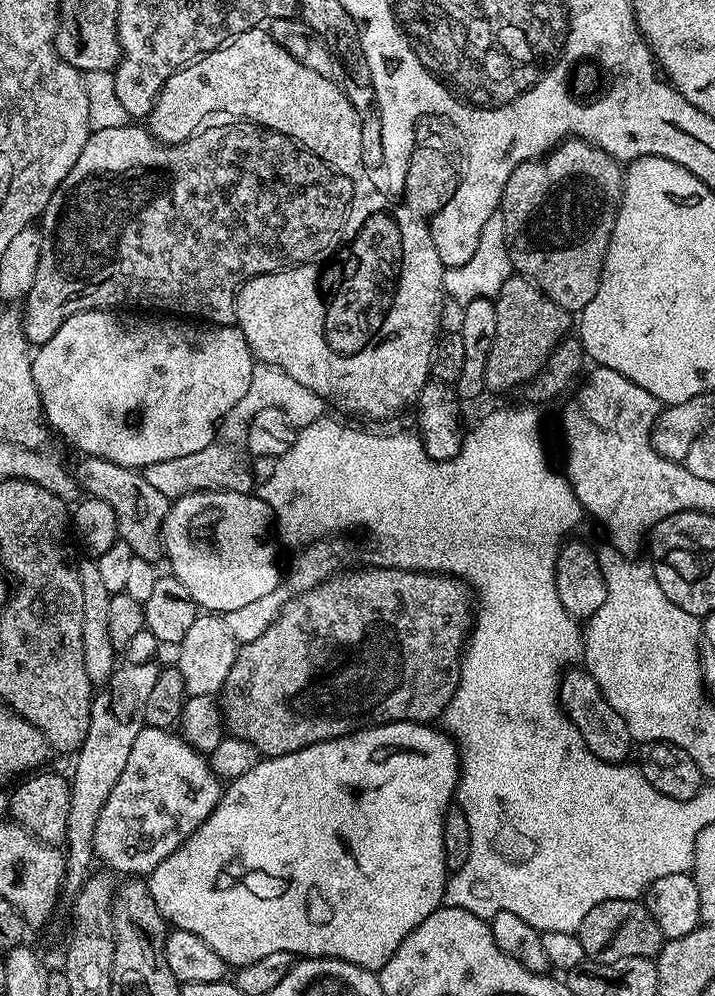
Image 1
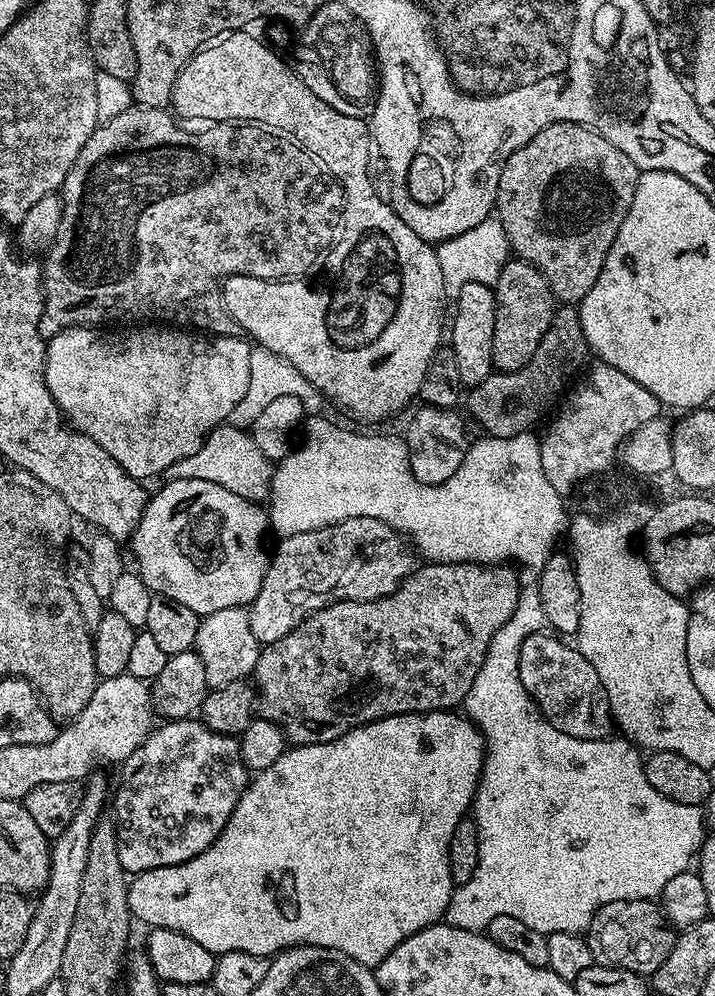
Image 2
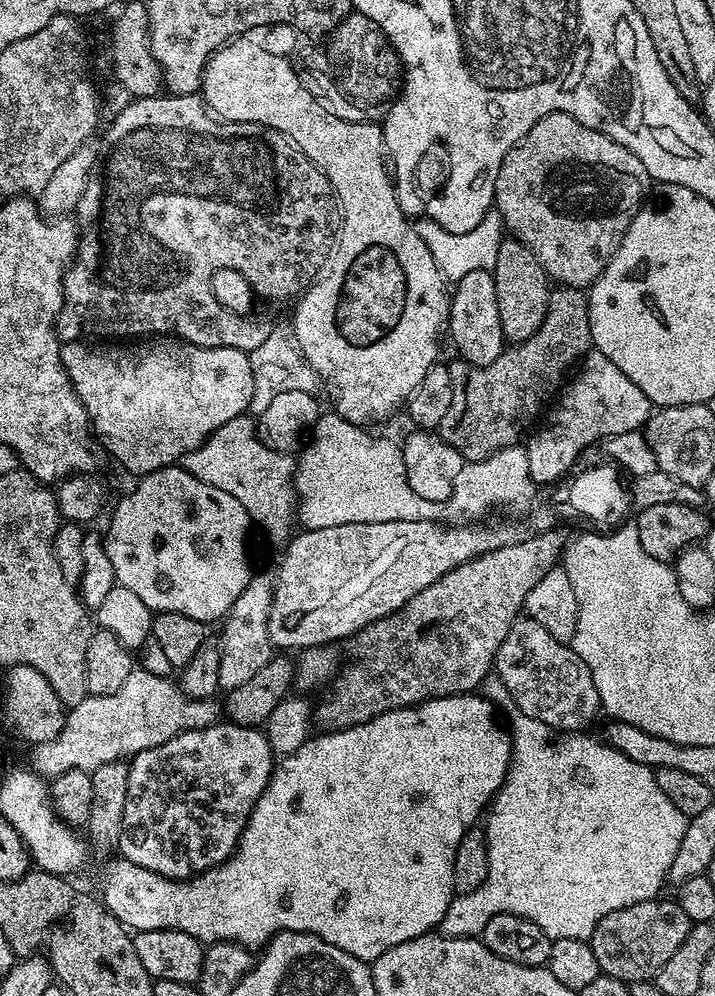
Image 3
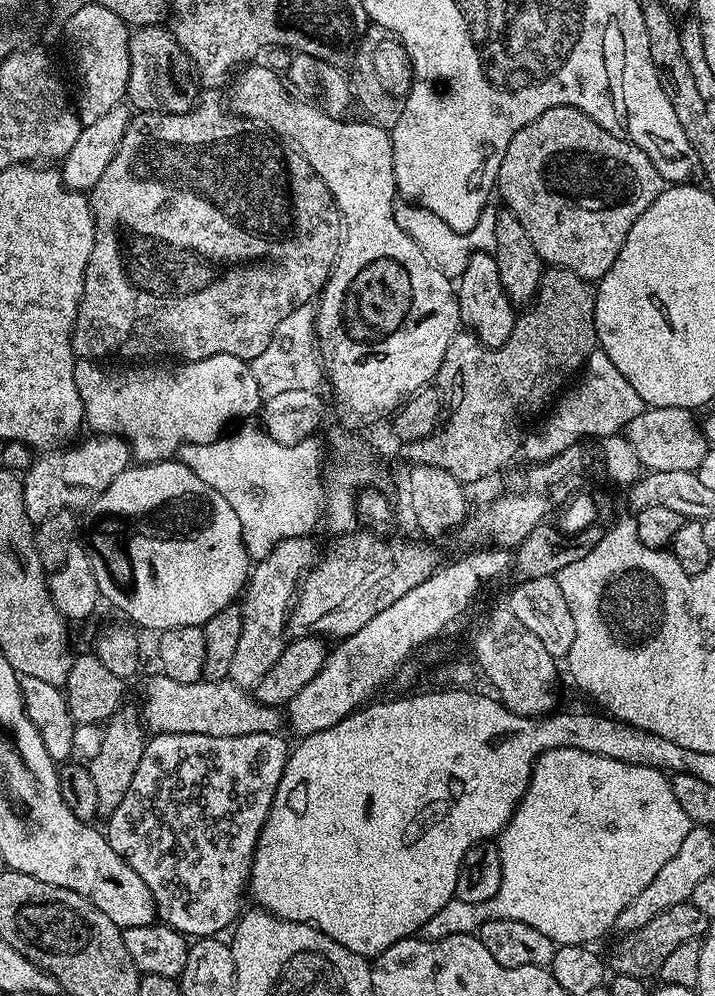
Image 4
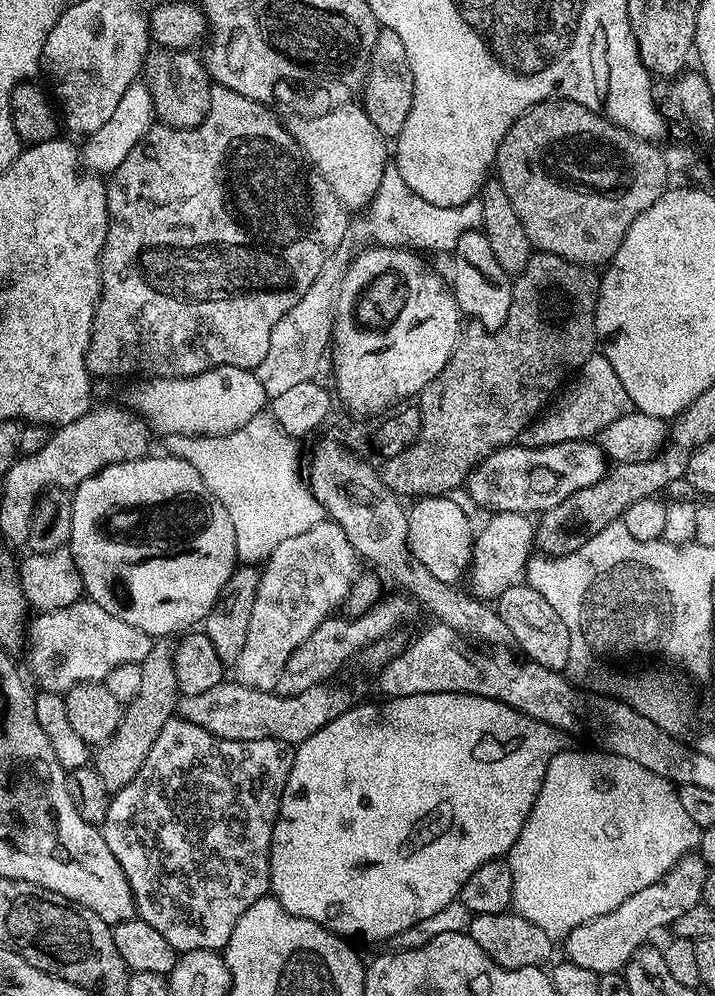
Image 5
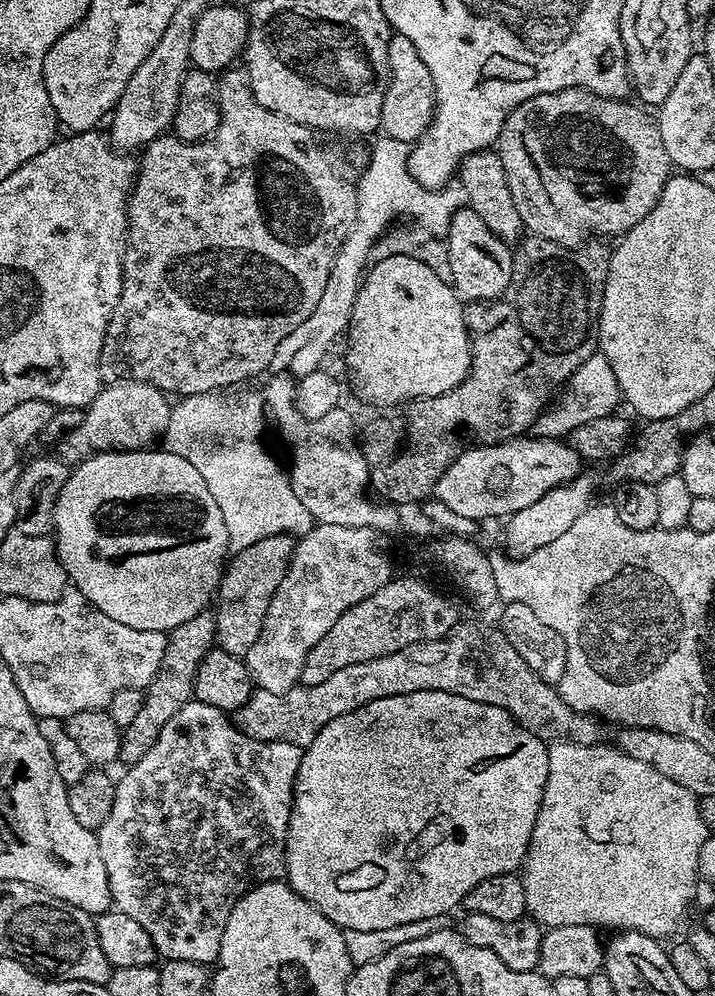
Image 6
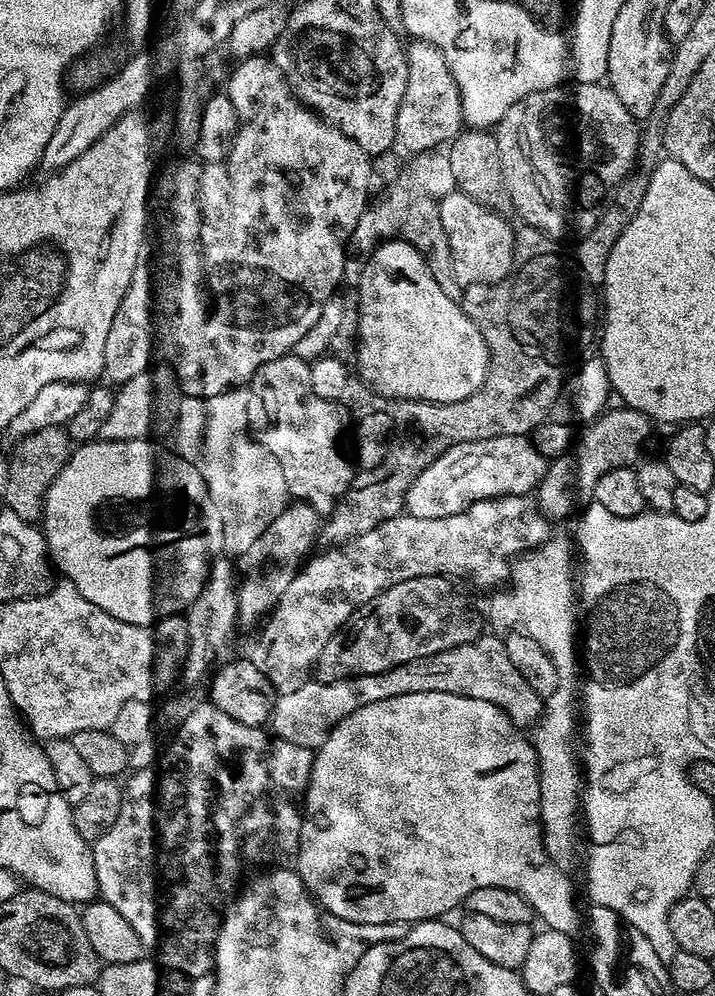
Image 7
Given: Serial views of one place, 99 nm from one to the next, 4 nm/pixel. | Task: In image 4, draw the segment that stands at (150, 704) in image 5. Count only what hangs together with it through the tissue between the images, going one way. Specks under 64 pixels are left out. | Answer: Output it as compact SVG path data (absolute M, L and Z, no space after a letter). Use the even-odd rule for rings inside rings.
M121 706L112 715L112 719L103 725L104 737L86 767L90 770L90 778L98 793L97 817L107 818L122 806L122 798L126 798L126 790L130 790L130 782L134 782L134 774L138 770L138 762L142 762L144 745L146 743L146 728L142 716L129 706Z

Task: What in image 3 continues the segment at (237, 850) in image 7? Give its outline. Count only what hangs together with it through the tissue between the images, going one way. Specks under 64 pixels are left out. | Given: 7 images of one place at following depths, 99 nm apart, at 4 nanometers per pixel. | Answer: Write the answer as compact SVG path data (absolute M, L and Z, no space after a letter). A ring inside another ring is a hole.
M217 722L202 730L183 732L174 738L170 738L170 742L162 742L162 746L154 746L150 750L142 750L131 761L130 775L133 781L140 783L141 780L144 783L144 813L136 820L137 828L132 828L132 826L125 827L124 837L120 840L118 849L119 855L123 859L134 862L146 870L154 870L171 880L191 880L193 876L205 872L208 868L216 868L235 852L236 842L239 840L242 830L254 810L258 798L262 798L262 790L266 790L266 786L270 782L273 767L274 753L267 735L260 728L247 728L241 724L231 722Z

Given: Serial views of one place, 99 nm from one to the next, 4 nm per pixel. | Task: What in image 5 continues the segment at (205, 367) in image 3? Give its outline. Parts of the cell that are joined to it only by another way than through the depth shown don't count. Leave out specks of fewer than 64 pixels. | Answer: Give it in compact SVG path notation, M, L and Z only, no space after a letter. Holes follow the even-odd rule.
M215 368L206 370L203 376L158 376L154 382L133 384L136 385L133 386L128 400L126 399L127 407L139 412L148 421L148 427L153 433L173 436L225 436L226 433L238 430L246 422L250 422L250 418L257 416L270 400L250 368Z

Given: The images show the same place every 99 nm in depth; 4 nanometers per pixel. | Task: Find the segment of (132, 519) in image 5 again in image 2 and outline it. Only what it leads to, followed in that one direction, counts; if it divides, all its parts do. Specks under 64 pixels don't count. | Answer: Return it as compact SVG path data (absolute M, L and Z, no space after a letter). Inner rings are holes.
M178 478L164 482L153 496L151 493L147 497L130 547L136 555L135 567L150 591L168 600L182 602L182 606L190 606L190 610L203 618L218 610L243 608L256 599L270 559L269 549L264 549L264 535L269 532L267 511L259 503L238 498L238 494L226 490L226 486L214 486L214 482Z

